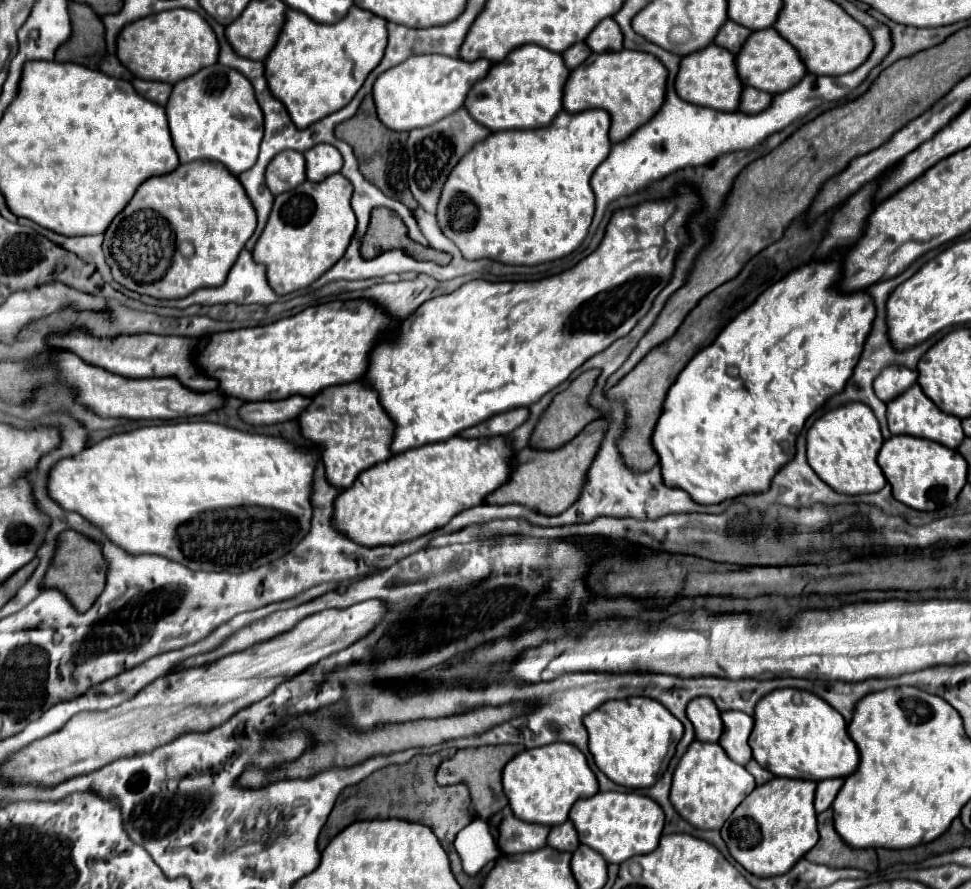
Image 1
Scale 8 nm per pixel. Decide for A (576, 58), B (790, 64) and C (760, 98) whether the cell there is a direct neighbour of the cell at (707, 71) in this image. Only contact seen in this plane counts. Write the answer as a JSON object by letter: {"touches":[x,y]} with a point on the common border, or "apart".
{"A":"apart","B":{"touches":[737,71]},"C":{"touches":[739,98]}}

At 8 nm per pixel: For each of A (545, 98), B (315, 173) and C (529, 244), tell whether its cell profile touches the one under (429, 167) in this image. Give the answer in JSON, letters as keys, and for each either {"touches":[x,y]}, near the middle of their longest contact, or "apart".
{"A":{"touches":[476,120]},"B":"apart","C":{"touches":[455,166]}}

